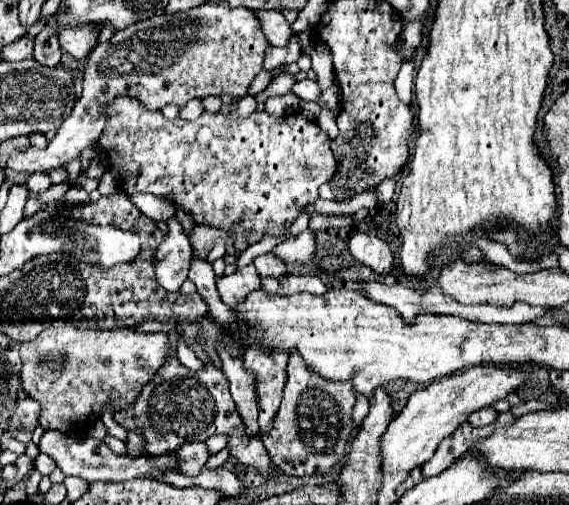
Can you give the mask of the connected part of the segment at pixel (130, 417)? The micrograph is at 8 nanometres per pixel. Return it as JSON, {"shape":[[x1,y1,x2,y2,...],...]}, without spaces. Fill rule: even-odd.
{"shape":[[170,355,160,371,150,379,150,383,142,389,136,401,128,409,120,409,114,413,116,423,124,429,140,433,144,437,146,453,162,455,166,451,176,451,184,443,190,441,206,441,212,435,226,433,230,437,230,453,244,467,256,467,266,473,274,469,270,465,270,457,266,457,266,449,262,441,252,437,246,441,242,437,242,419,238,417,234,399,228,389,228,381,222,371,212,365,204,365,200,371,190,371,184,367,176,355]]}

